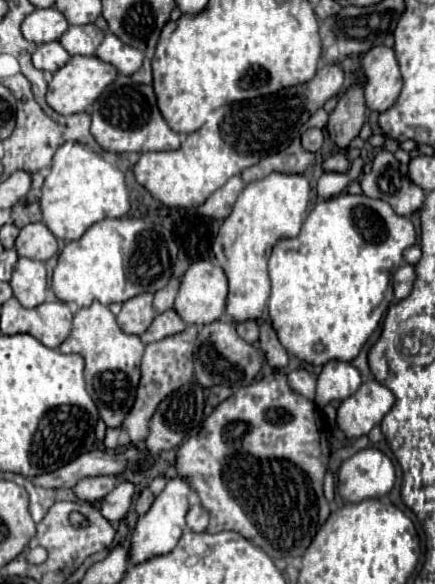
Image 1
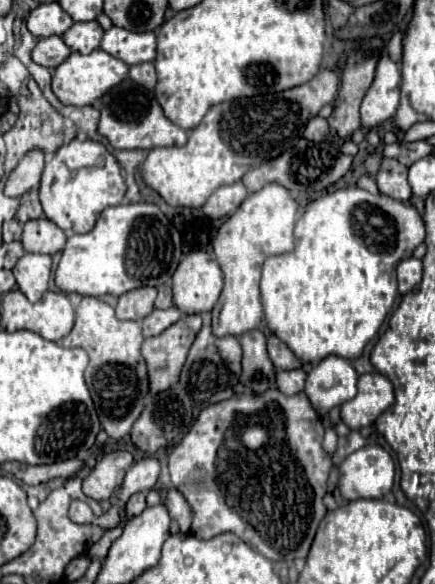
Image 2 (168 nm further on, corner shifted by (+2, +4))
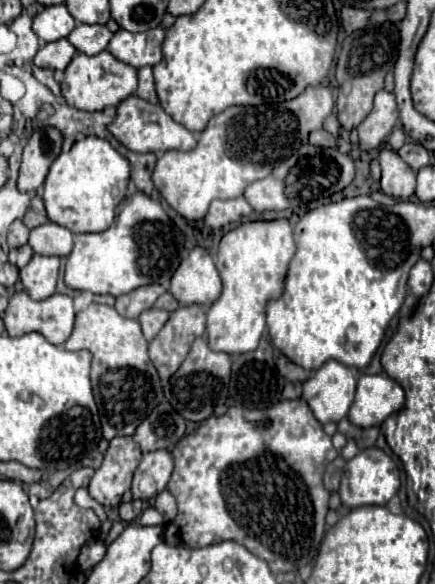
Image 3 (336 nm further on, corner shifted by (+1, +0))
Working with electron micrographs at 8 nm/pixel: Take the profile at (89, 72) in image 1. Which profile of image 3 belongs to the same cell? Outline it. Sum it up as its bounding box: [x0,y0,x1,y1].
[60,51,138,111]

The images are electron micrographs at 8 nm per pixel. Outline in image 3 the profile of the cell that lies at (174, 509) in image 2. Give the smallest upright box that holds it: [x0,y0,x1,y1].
[154,489,178,523]

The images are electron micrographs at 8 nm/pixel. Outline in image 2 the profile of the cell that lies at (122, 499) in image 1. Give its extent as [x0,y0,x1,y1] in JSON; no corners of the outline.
[115,457,161,503]

